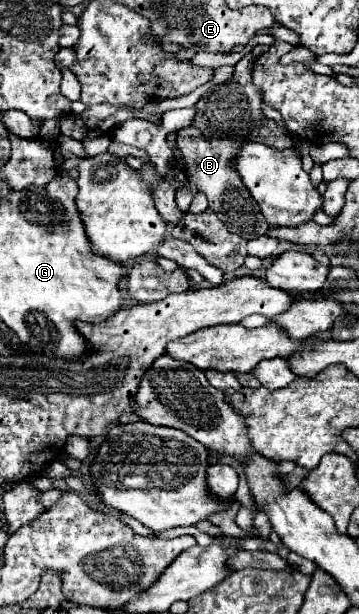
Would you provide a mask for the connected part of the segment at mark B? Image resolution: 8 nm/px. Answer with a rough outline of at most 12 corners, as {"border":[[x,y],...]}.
{"border":[[253,52],[177,132],[189,182],[233,234],[269,230],[235,172],[265,116]]}

